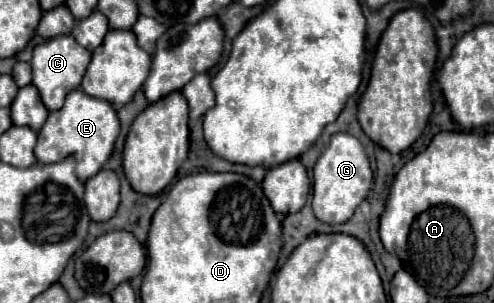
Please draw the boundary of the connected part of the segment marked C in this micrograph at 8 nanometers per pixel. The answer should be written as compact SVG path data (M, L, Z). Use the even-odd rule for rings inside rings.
M58 35L54 39L48 39L34 47L34 57L30 61L32 65L32 83L38 87L40 97L44 105L54 111L64 105L64 97L68 91L78 89L80 81L86 73L86 67L90 63L90 51L84 49L72 35Z

